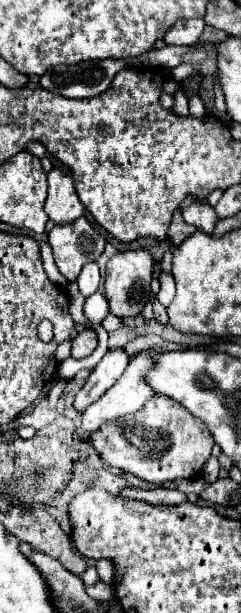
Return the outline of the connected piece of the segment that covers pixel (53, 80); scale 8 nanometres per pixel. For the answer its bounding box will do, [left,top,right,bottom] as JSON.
[40,59,128,99]

